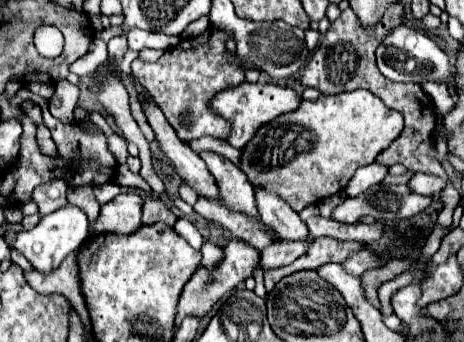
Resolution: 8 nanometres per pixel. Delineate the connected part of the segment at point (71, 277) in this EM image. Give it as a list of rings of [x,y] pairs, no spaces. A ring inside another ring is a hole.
[[[79,249],[70,253],[61,263],[61,268],[55,268],[53,272],[41,274],[37,270],[25,272],[25,278],[29,280],[29,286],[41,294],[61,294],[65,296],[81,316],[81,322],[89,322],[89,312],[85,306],[85,300],[81,296],[81,286],[79,286]]]

